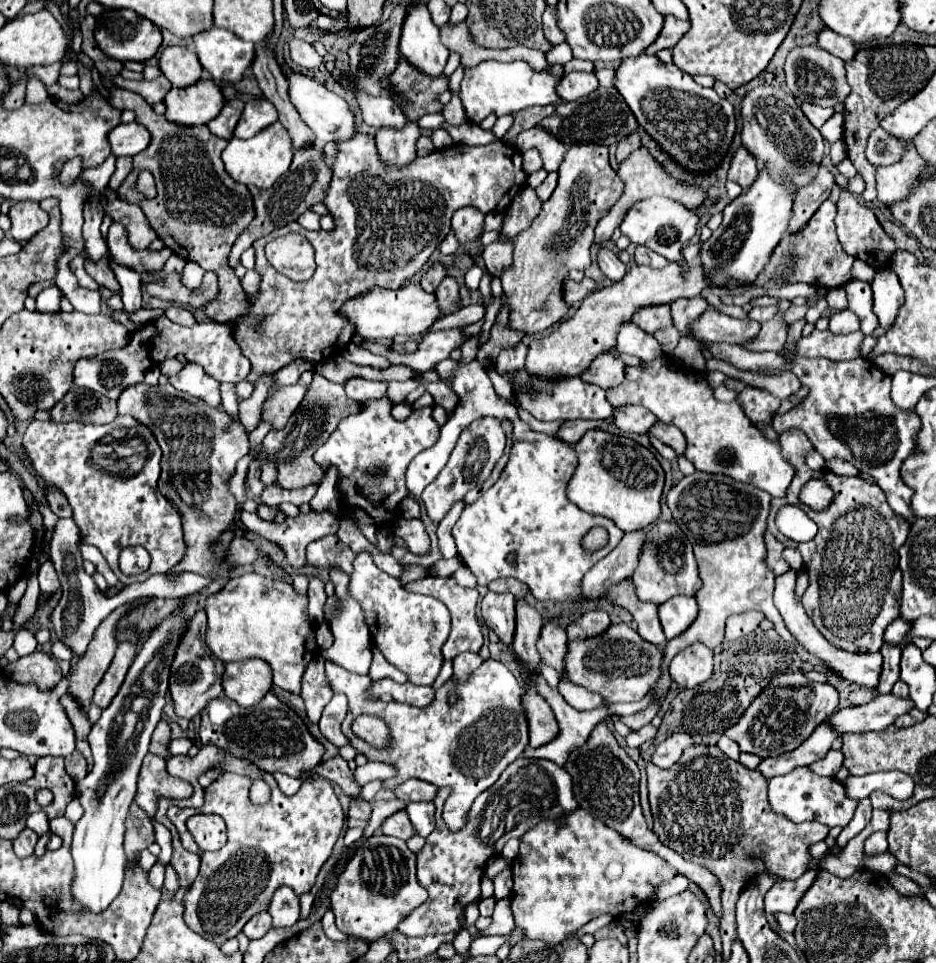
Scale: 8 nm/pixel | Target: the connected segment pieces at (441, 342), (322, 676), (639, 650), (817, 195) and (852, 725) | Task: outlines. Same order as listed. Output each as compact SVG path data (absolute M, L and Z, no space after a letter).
M450 328L450 330L428 332L422 338L418 350L412 353L396 352L388 344L382 344L382 342L362 342L362 346L374 354L388 358L390 364L402 364L414 371L424 373L432 368L432 364L448 358L450 352L454 348L460 348L466 340L468 336L464 336L460 328Z
M314 658L308 664L308 668L304 672L304 680L302 680L302 698L306 704L310 724L318 724L322 708L334 696L334 690L328 684L328 678L324 672L324 662L326 662L324 658Z
M612 624L612 628L594 638L568 640L564 672L570 682L600 694L604 704L638 702L660 678L662 658L664 650L660 646L646 642L636 630L626 624Z
M820 166L818 176L798 190L788 232L798 232L798 228L804 228L804 224L808 222L812 212L816 212L816 208L822 204L824 196L832 190L832 186L834 186L834 176L824 166Z
M882 694L870 704L836 708L836 712L826 718L832 732L836 736L844 734L864 734L864 732L880 732L894 724L896 716L908 712L912 708L910 698L898 698L894 694Z

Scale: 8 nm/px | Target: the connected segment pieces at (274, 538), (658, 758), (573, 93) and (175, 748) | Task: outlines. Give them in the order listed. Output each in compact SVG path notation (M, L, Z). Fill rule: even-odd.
M242 510L240 520L246 528L250 528L256 534L264 536L266 540L278 544L286 552L288 562L294 568L300 568L306 562L304 550L312 540L338 532L338 518L330 512L300 514L296 518L286 518L284 524L276 526L272 522L258 518L254 512Z
M678 732L678 734L672 734L670 738L666 738L664 742L660 742L656 748L654 748L654 754L652 754L652 760L656 766L660 768L670 768L672 764L676 764L682 756L682 752L686 748L694 746L694 740L690 736L686 736L684 732Z
M568 72L560 78L556 86L556 94L564 102L568 102L580 96L588 96L588 92L594 92L596 88L598 88L598 80L592 72Z
M178 738L170 742L170 752L172 754L188 754L188 750L194 746L194 742L190 738Z

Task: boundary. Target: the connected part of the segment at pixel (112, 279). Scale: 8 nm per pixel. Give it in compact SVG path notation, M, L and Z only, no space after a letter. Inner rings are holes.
M102 256L98 262L92 262L90 258L86 258L84 268L100 286L106 286L112 292L120 292L120 284L118 284L118 280L116 280L116 276L114 276L114 272L110 268L108 256Z

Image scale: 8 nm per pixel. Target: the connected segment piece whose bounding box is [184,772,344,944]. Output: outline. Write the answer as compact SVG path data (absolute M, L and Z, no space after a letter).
M226 772L220 780L204 788L206 802L198 812L220 814L226 822L228 842L220 852L200 852L202 856L200 874L194 880L194 884L188 888L184 902L186 902L186 924L196 934L204 936L206 940L212 940L214 944L224 944L228 938L234 938L238 932L242 932L244 924L254 914L268 908L276 888L290 886L298 896L304 892L310 892L322 864L330 858L332 848L344 826L342 806L326 778L304 780L298 794L294 796L284 796L272 774L264 774L262 780L270 786L270 800L268 804L262 804L262 806L256 806L250 802L250 796L248 796L250 784L246 782L246 776Z

